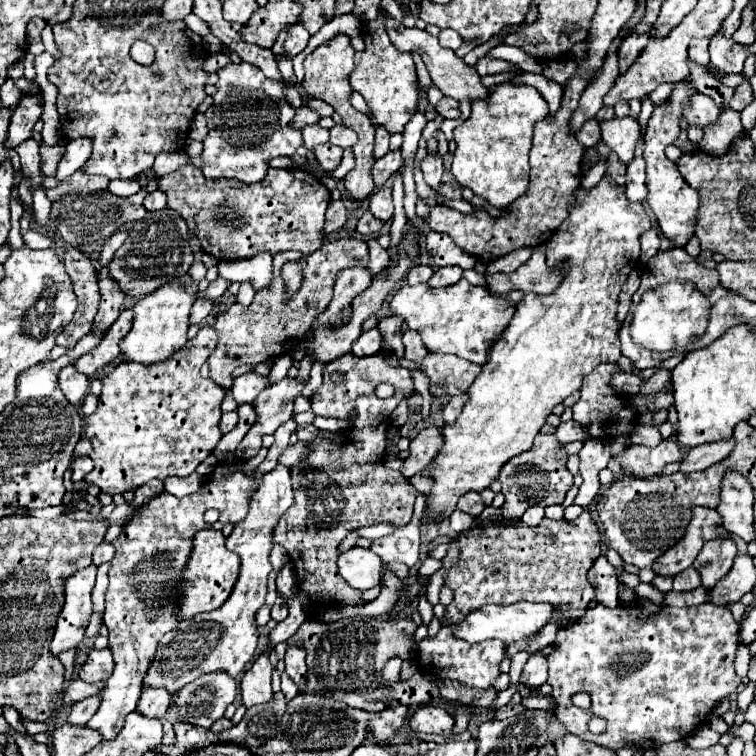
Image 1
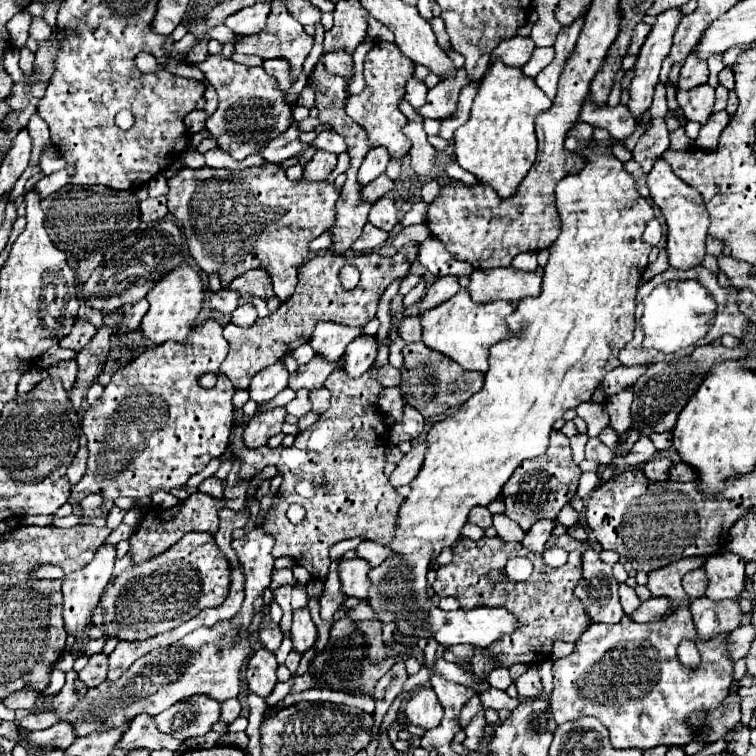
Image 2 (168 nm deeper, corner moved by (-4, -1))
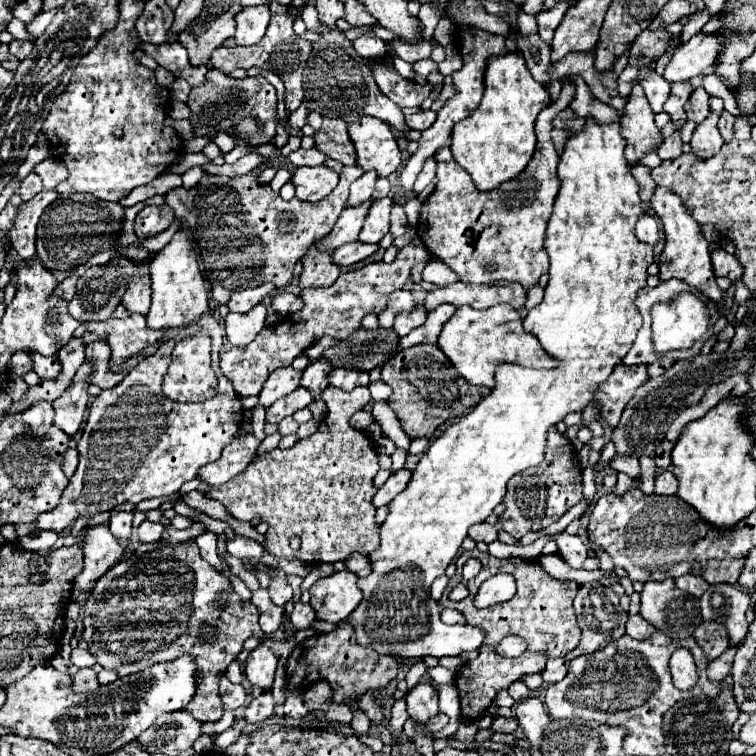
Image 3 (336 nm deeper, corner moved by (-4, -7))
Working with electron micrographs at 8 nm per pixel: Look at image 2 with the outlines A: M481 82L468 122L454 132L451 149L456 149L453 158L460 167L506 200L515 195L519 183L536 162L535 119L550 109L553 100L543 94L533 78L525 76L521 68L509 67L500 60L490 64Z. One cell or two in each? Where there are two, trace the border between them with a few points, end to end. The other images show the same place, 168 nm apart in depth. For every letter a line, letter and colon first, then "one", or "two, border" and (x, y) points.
A: one

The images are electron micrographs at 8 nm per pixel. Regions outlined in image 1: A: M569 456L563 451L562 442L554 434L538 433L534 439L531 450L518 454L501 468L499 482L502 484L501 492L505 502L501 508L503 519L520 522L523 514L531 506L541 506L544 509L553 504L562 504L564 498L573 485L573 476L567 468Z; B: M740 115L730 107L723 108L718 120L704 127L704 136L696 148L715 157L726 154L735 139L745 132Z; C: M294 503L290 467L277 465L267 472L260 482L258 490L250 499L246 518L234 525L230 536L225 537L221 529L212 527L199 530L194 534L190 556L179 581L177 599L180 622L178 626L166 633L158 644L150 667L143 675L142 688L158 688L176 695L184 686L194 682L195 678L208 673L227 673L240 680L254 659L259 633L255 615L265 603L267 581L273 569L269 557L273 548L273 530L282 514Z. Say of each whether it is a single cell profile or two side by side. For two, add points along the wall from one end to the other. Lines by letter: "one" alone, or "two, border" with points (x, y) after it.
A: one
B: one
C: two, border (225, 537), (224, 545), (238, 557), (238, 573), (233, 588), (218, 607), (180, 621)

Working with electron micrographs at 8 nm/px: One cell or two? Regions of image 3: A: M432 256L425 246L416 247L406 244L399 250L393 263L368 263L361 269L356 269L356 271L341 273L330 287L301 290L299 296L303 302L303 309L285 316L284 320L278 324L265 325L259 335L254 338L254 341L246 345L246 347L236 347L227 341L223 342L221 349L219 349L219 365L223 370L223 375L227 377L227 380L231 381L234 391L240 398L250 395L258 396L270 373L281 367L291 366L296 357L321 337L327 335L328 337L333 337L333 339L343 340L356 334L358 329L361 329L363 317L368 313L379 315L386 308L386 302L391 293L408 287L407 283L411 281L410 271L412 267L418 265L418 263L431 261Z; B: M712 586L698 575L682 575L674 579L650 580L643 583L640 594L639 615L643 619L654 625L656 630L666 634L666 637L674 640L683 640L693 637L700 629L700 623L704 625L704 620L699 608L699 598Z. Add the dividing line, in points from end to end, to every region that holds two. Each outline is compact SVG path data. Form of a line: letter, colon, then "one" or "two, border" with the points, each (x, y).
A: one
B: two, border (674, 580), (673, 582), (682, 591), (693, 594), (698, 598)

